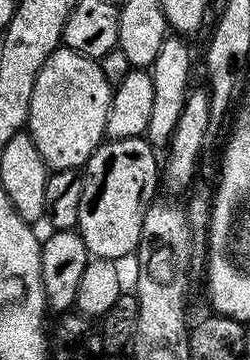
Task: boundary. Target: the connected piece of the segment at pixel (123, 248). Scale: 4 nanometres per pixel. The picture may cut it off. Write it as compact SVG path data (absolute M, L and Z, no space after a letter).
M137 135L123 139L108 139L100 144L99 149L89 158L85 165L88 176L85 176L81 190L77 233L92 257L123 262L126 256L130 257L139 247L143 213L149 203L147 195L154 190L155 184L157 188L161 180L161 164L158 159L155 161L155 156L157 152L151 143L142 135Z

